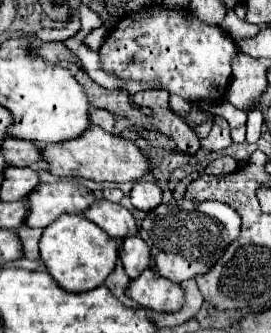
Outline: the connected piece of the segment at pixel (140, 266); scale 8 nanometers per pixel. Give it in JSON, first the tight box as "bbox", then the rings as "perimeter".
{"bbox":[122,235,150,279],"perimeter":[[[130,235],[122,245],[122,263],[130,279],[136,279],[150,265],[150,247],[140,239],[140,235]]]}

